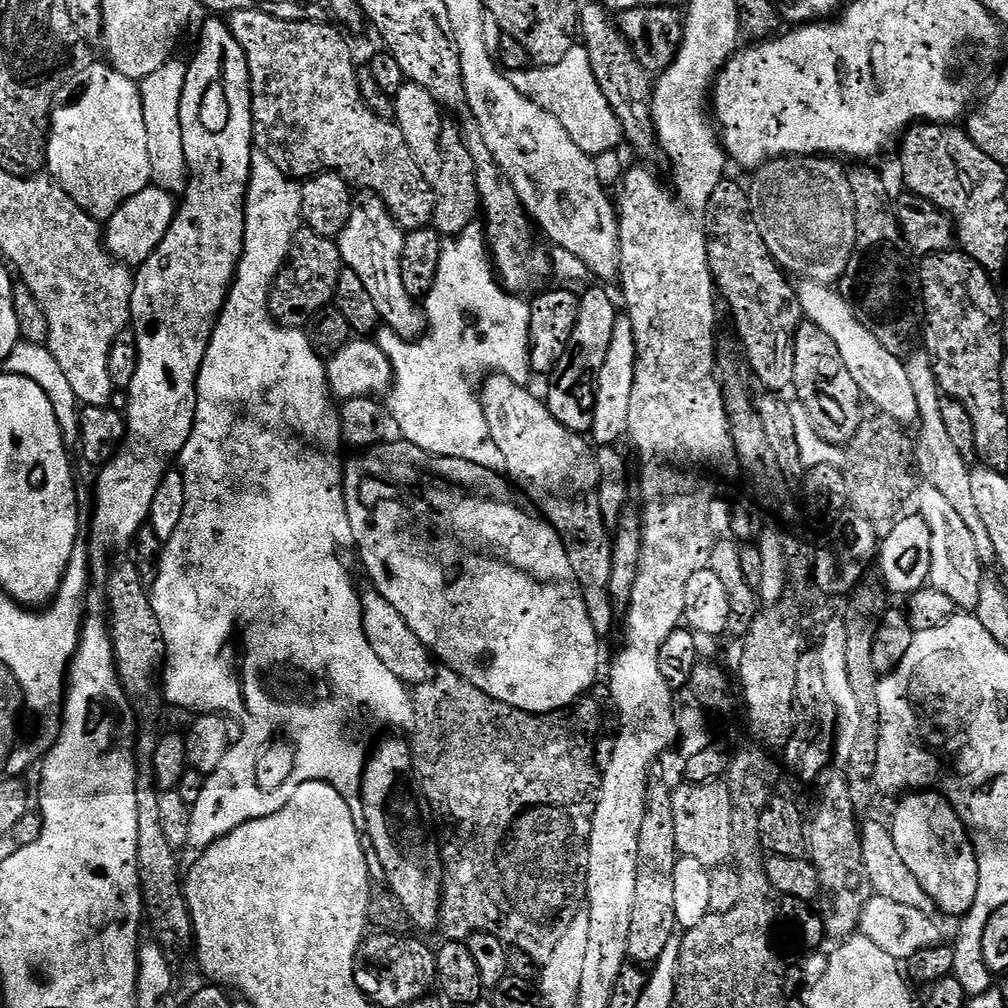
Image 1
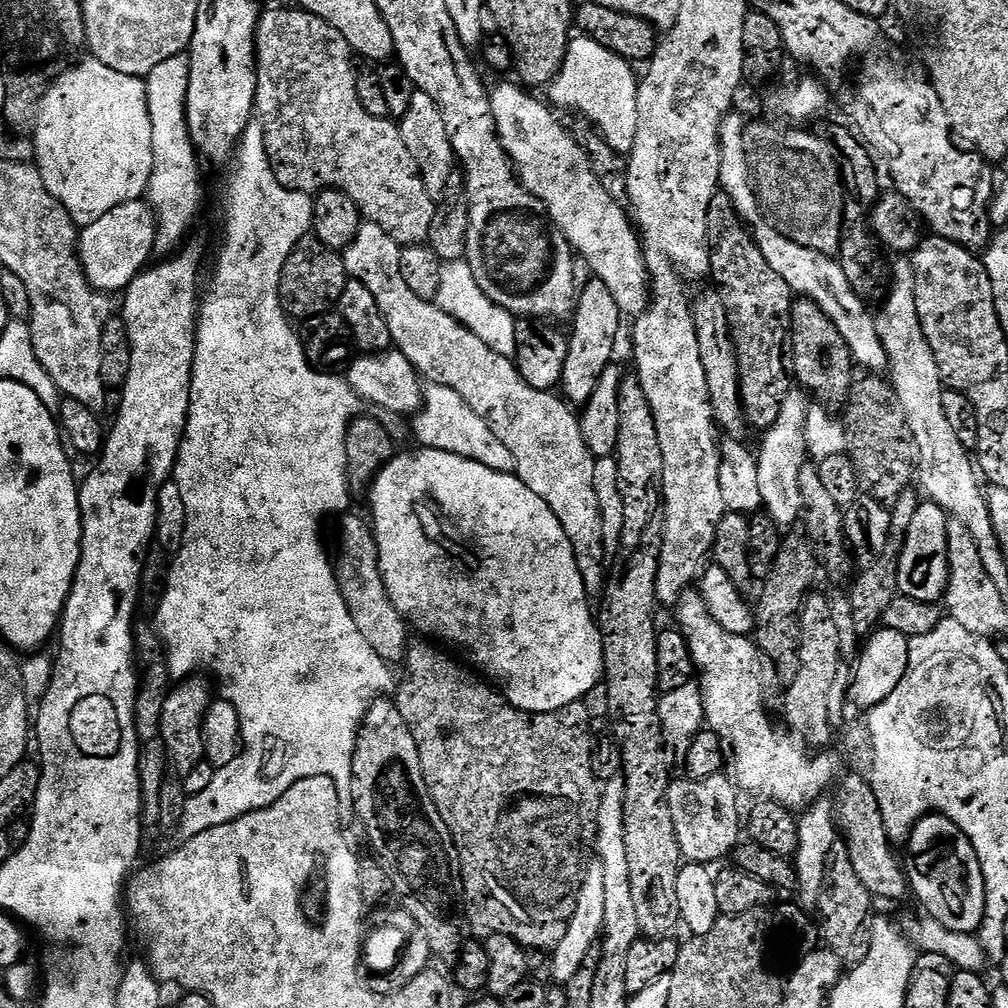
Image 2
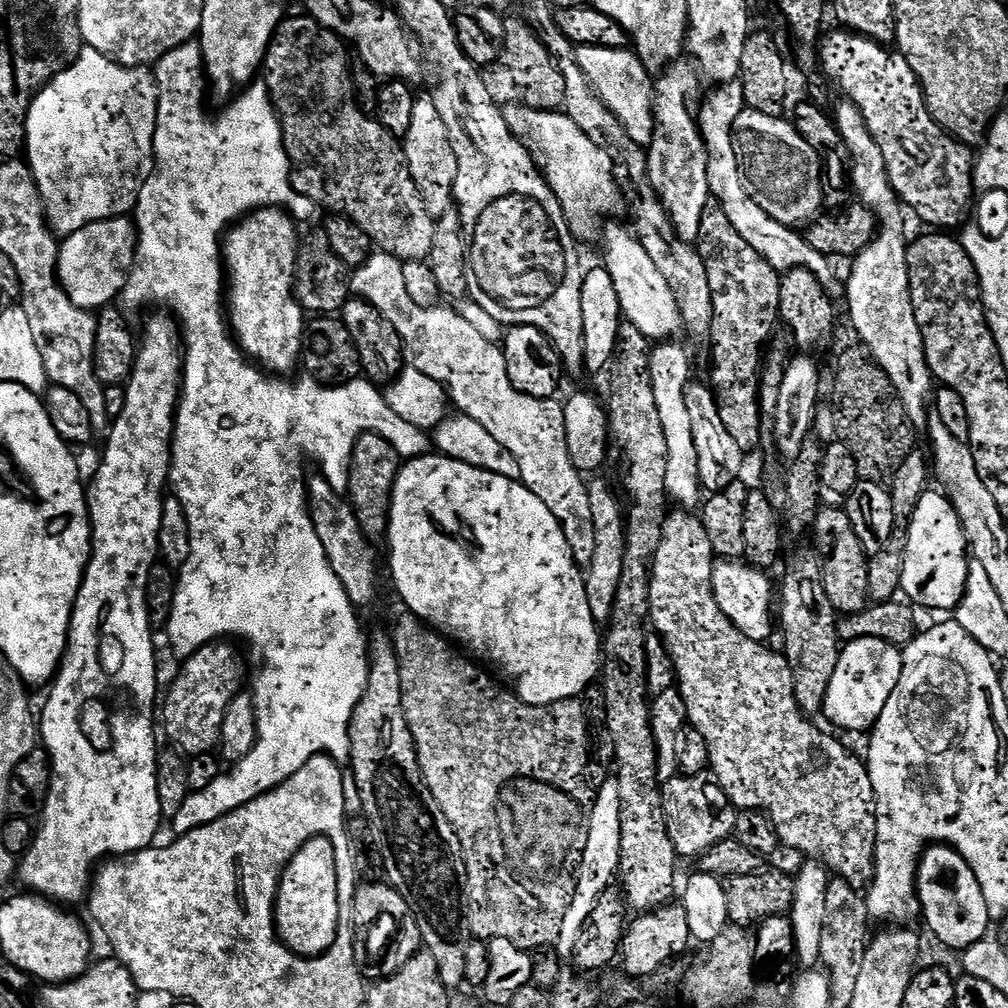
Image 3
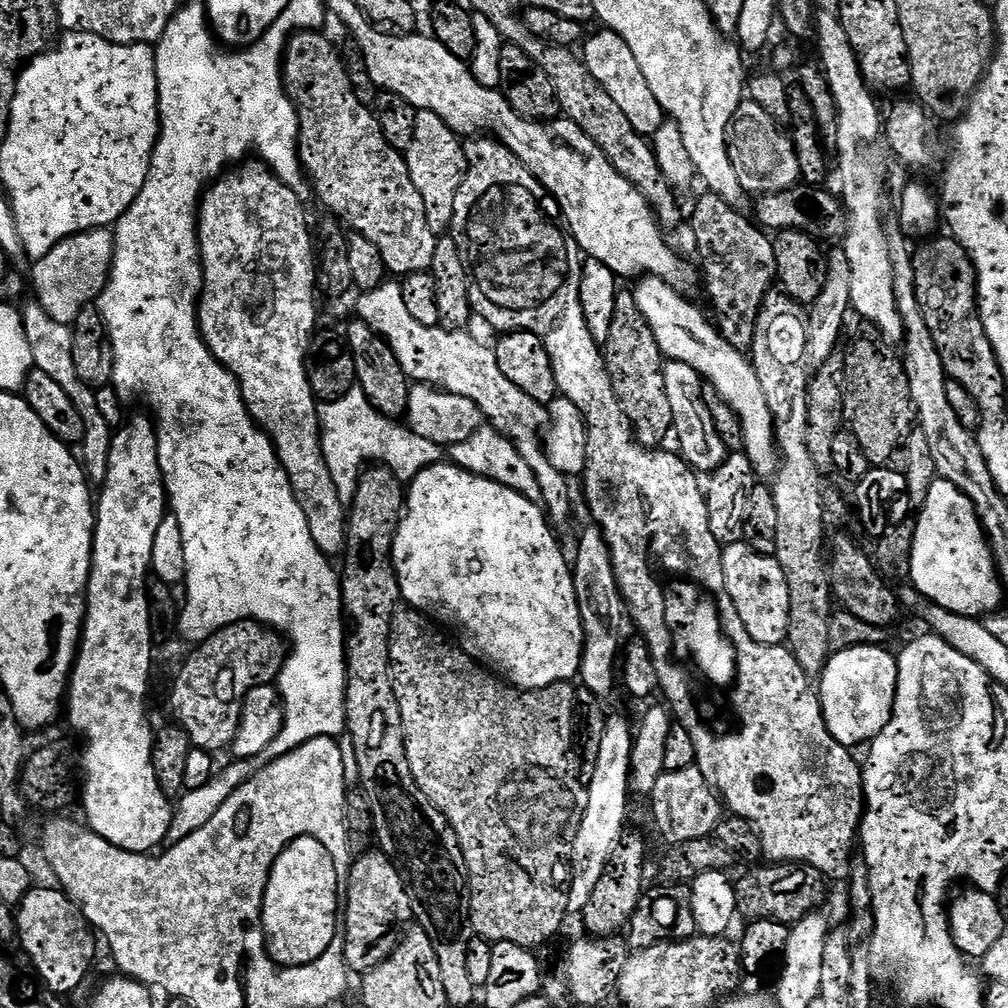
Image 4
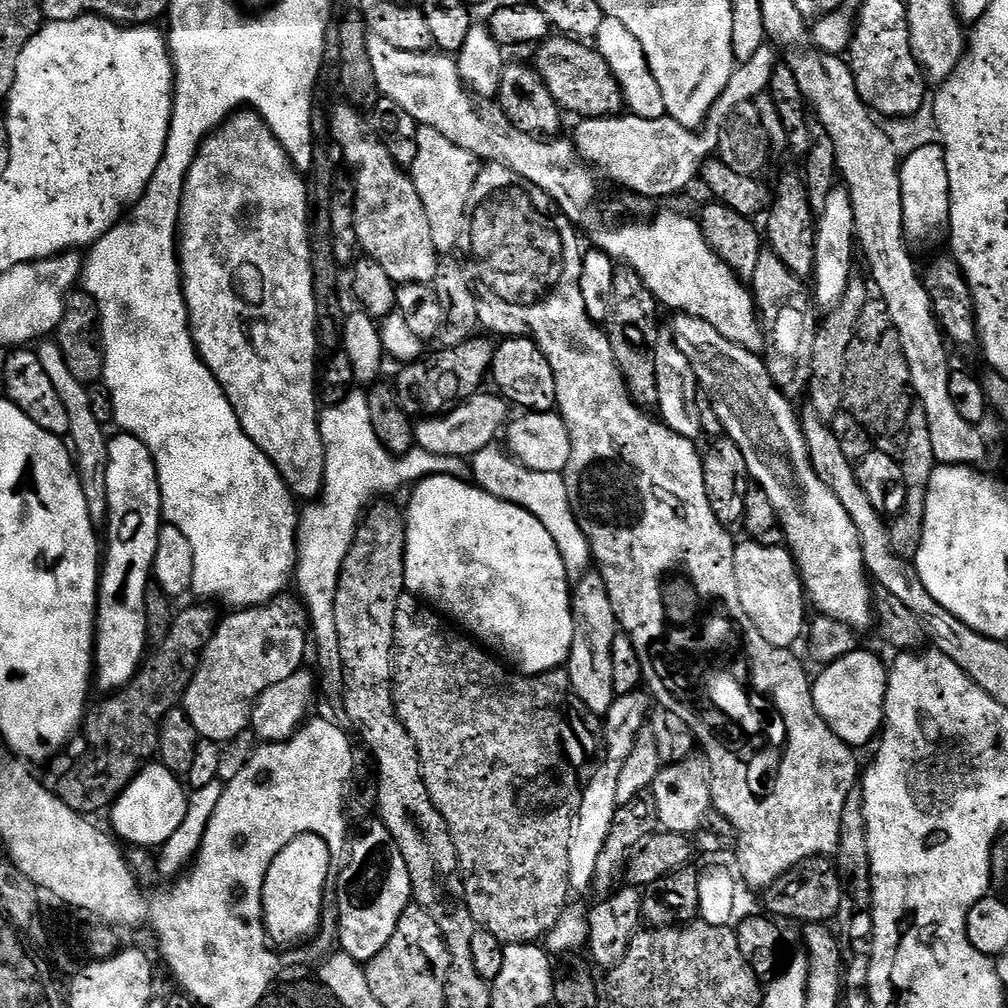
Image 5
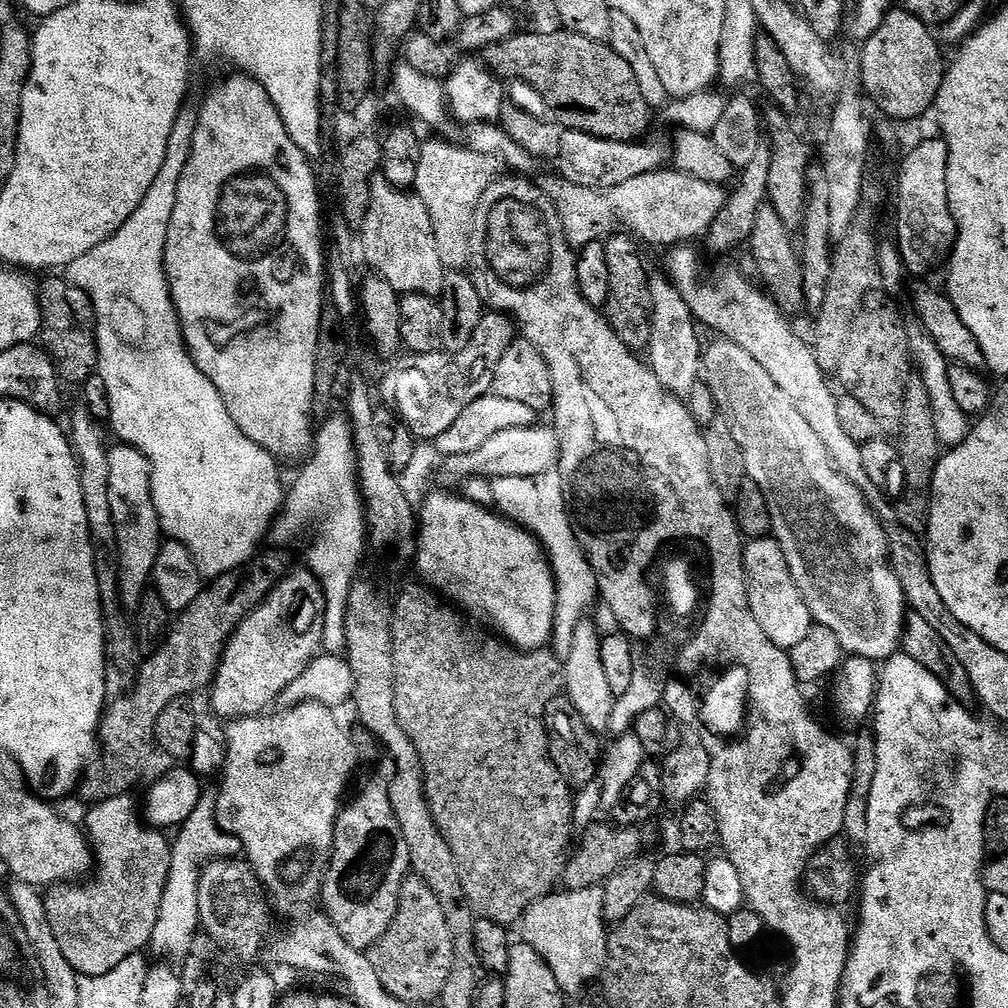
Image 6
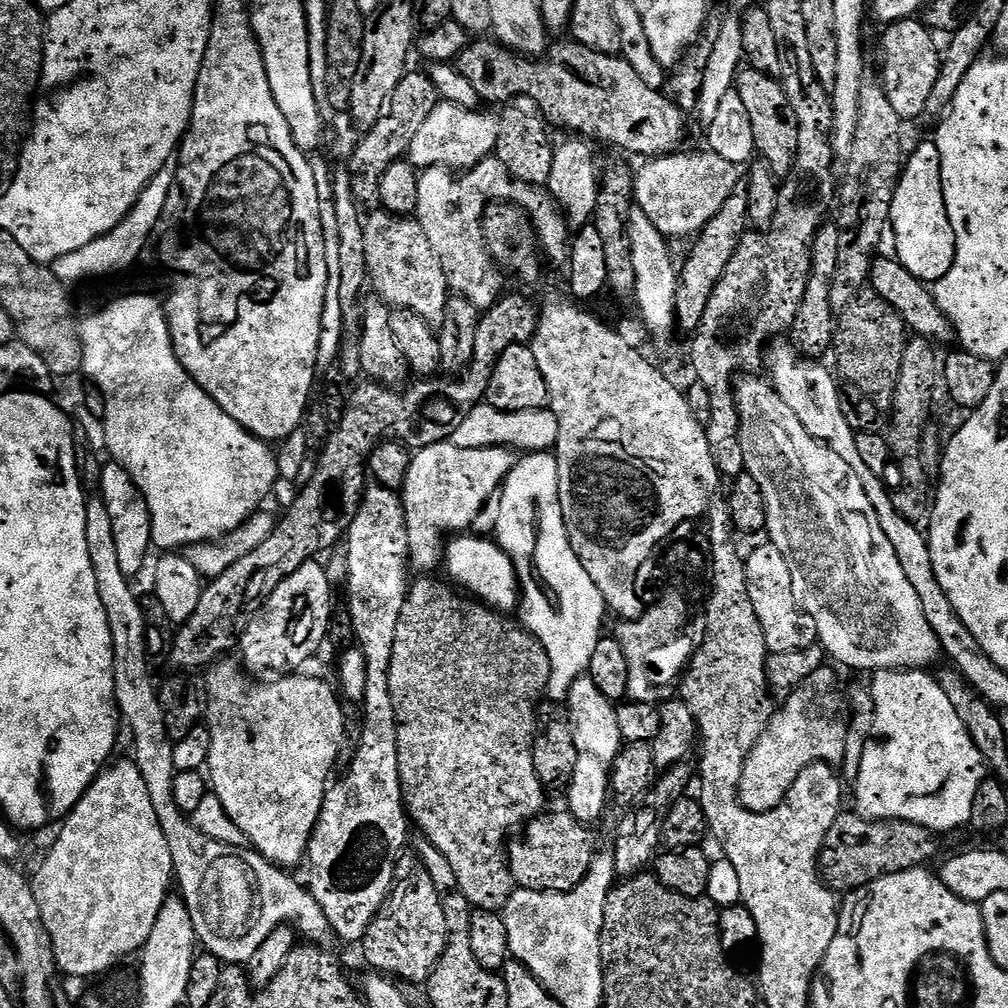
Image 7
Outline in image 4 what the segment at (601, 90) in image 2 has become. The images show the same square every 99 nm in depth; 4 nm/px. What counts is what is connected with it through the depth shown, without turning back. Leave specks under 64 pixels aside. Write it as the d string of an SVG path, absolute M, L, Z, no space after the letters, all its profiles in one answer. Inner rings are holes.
M607 30L599 31L593 36L591 33L583 41L584 65L590 70L590 74L594 74L594 78L606 90L606 94L610 94L610 98L614 98L614 102L618 102L618 110L622 110L622 114L626 114L626 118L630 118L630 126L634 126L634 130L640 136L645 138L655 136L656 131L666 123L666 114L662 110L658 98L654 98L650 86L646 86L642 66L638 66L638 58L634 58L630 46L626 46L626 42L619 34Z

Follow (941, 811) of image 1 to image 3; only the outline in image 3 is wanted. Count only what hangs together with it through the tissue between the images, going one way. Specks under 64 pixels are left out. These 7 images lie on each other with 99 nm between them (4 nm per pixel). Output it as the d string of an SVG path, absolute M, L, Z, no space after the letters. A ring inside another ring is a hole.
M932 846L920 857L920 870L916 877L918 889L918 908L924 911L924 920L928 923L930 931L936 935L936 940L940 944L945 944L948 948L963 950L974 946L974 942L985 939L989 935L988 927L994 924L994 919L988 909L984 887L980 884L980 879L974 874L974 870L962 858L962 854L954 848L947 846Z

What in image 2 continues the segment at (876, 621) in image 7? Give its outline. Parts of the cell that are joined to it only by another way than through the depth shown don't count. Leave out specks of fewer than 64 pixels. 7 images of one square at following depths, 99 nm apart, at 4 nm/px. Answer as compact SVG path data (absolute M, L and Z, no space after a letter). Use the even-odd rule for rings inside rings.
M516 82L500 84L496 89L494 87L491 89L490 99L496 133L500 136L504 152L512 161L513 169L524 189L534 194L544 204L552 223L558 230L562 230L562 234L572 245L573 253L581 261L584 259L588 263L588 268L592 271L591 275L595 279L606 282L610 294L614 294L614 302L618 302L621 313L629 318L640 316L648 309L650 303L650 281L648 270L644 267L642 242L638 237L637 229L625 205L610 194L606 194L606 190L602 190L602 182L596 177L596 171L592 169L592 162L588 159L587 152L571 131L567 127L563 128L556 121L557 113L543 99L535 100L531 95L535 96Z

